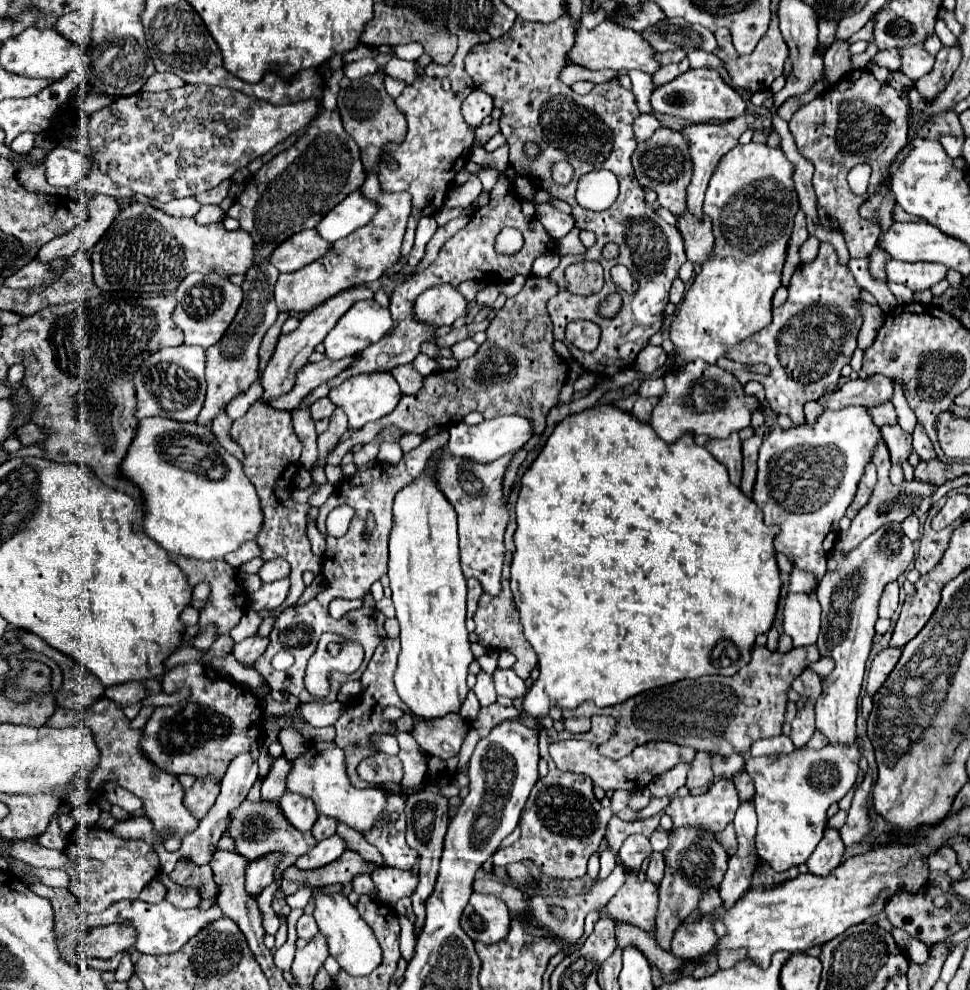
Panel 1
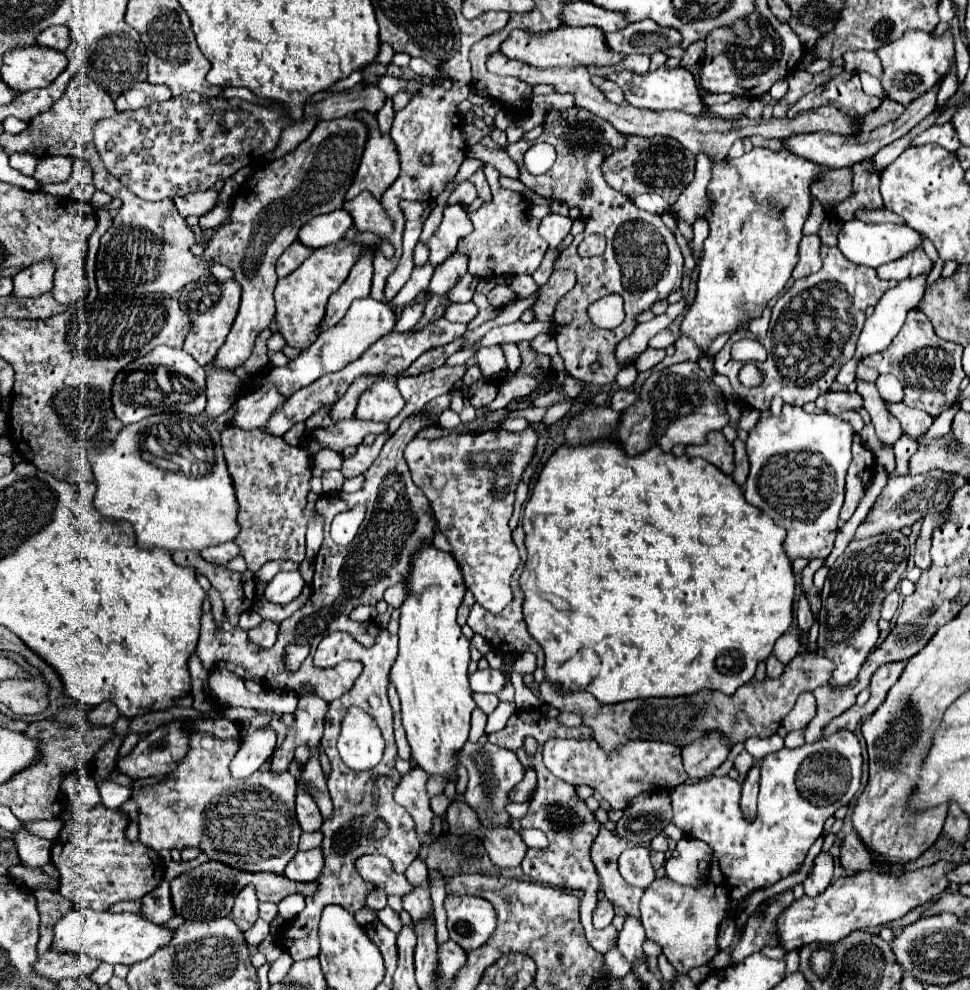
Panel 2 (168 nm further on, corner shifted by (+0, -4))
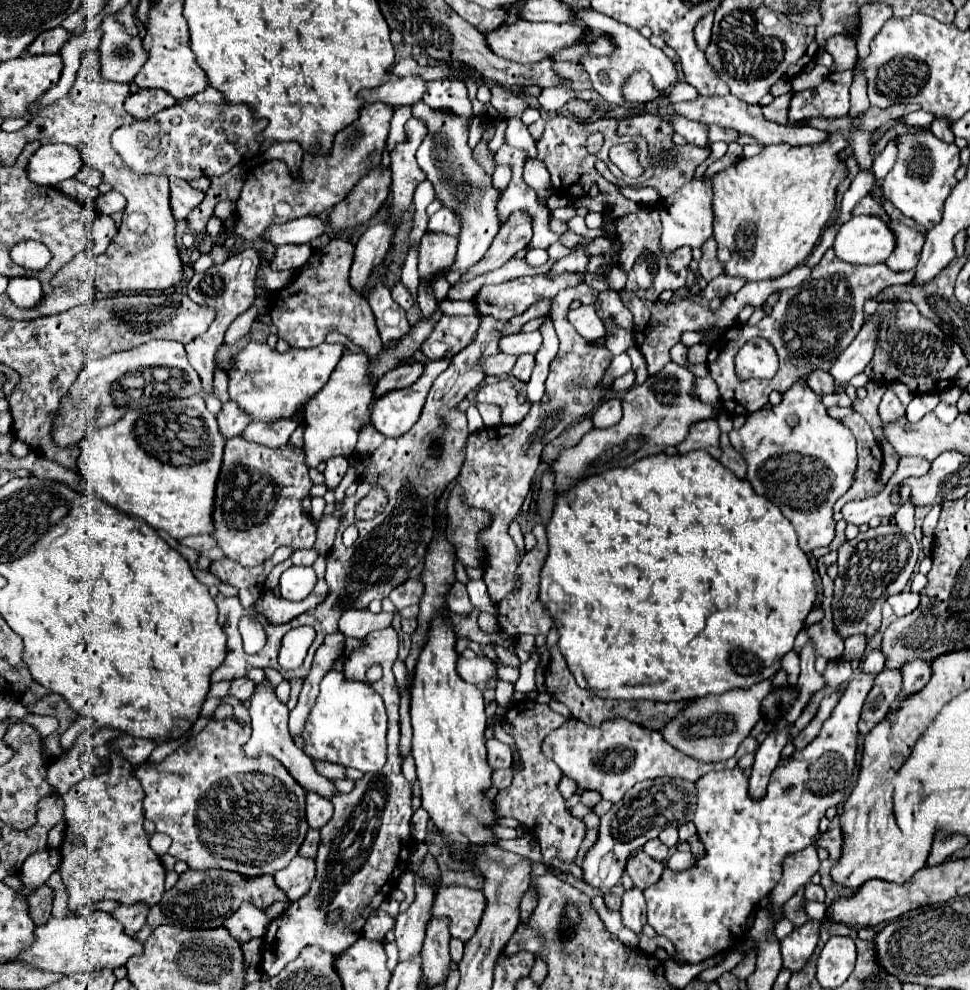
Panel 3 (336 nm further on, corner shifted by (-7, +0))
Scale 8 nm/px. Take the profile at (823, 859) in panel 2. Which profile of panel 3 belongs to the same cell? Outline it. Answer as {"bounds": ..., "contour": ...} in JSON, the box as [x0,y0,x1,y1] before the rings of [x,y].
{"bounds":[804,884,824,902],"contour":[[[806,884],[806,894],[804,894],[806,900],[818,900],[818,902],[824,902],[824,888],[820,884]]]}

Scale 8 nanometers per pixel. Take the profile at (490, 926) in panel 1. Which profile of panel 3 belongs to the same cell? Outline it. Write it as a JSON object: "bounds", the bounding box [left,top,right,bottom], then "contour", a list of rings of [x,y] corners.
{"bounds":[432,886,486,942],"contour":[[[446,886],[436,894],[432,914],[450,918],[450,934],[462,942],[468,942],[486,910],[486,896],[482,890],[466,886]]]}

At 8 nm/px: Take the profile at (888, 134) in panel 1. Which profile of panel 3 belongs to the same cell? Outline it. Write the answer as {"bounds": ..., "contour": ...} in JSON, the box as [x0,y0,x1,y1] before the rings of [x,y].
{"bounds":[788,70,852,122],"contour":[[[852,70],[830,74],[820,86],[794,94],[790,102],[788,122],[798,122],[810,116],[844,116],[850,110],[850,84]]]}

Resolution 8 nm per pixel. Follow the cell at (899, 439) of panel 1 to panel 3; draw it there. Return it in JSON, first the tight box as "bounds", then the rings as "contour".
{"bounds":[878,390,906,424],"contour":[[[886,390],[886,394],[880,400],[878,412],[880,412],[882,422],[890,424],[890,422],[896,422],[898,418],[902,418],[904,412],[906,412],[906,408],[902,406],[902,402],[896,398],[896,394],[892,390]]]}

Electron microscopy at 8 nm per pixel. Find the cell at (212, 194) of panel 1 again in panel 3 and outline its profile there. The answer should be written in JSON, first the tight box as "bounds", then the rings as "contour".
{"bounds":[170,178,204,220],"contour":[[[170,178],[170,206],[176,220],[186,220],[186,216],[204,200],[204,192],[192,188],[188,182]]]}

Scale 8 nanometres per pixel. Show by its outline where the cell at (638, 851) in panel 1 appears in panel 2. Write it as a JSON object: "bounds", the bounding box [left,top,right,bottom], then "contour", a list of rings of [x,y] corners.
{"bounds":[619,846,655,888],"contour":[[[635,846],[619,856],[619,872],[627,884],[637,888],[647,888],[655,880],[655,870],[649,860],[649,850],[645,846]]]}

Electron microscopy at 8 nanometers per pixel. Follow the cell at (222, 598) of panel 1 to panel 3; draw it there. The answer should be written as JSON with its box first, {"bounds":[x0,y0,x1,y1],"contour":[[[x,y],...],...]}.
{"bounds":[210,548,292,608],"contour":[[[278,548],[270,560],[266,560],[264,564],[254,566],[254,568],[244,568],[232,560],[218,560],[218,562],[210,564],[210,572],[214,576],[218,576],[222,582],[236,586],[240,590],[238,598],[240,598],[242,606],[250,608],[260,598],[262,588],[264,588],[264,580],[270,574],[270,570],[276,564],[280,564],[282,560],[290,558],[290,554],[292,554],[290,548]]]}

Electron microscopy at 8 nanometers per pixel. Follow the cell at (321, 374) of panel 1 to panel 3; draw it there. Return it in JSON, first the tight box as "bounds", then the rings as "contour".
{"bounds":[216,402,250,438],"contour":[[[226,402],[220,410],[220,414],[216,416],[220,432],[224,438],[234,438],[240,436],[242,430],[250,424],[250,414],[242,414],[242,410],[238,410],[236,402]]]}

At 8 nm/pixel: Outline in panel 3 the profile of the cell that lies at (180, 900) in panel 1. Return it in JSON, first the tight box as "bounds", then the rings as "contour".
{"bounds":[112,902,150,934],"contour":[[[138,902],[132,906],[120,906],[112,914],[124,924],[126,934],[134,934],[146,926],[148,912],[150,912],[150,906],[146,906],[146,902]]]}

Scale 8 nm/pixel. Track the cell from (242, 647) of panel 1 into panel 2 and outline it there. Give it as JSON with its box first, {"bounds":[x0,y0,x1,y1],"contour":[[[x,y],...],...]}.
{"bounds":[249,620,279,648],"contour":[[[261,620],[259,626],[249,630],[249,638],[251,642],[263,646],[263,648],[271,648],[277,640],[277,632],[279,632],[279,624],[271,622],[271,620]]]}

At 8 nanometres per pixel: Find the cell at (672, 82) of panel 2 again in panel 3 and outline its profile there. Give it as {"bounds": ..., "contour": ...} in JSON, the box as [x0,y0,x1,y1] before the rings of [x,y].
{"bounds":[574,10,680,106],"contour":[[[574,10],[574,16],[576,20],[584,22],[588,28],[590,28],[590,34],[586,36],[584,42],[590,42],[592,40],[592,34],[594,36],[600,36],[600,34],[608,34],[614,44],[616,44],[616,50],[612,56],[606,56],[606,58],[596,58],[596,56],[586,56],[582,58],[582,66],[586,68],[586,72],[590,74],[590,80],[594,84],[594,90],[600,92],[604,96],[604,100],[608,100],[610,104],[618,104],[622,106],[622,82],[626,82],[626,78],[632,74],[632,72],[638,72],[638,70],[646,70],[650,76],[652,76],[652,82],[654,86],[658,88],[658,92],[668,92],[674,84],[680,82],[680,72],[676,68],[676,64],[656,46],[650,44],[648,38],[644,38],[638,30],[634,28],[628,28],[628,26],[622,26],[618,22],[614,22],[612,18],[606,18],[604,14],[598,14],[594,10]]]}

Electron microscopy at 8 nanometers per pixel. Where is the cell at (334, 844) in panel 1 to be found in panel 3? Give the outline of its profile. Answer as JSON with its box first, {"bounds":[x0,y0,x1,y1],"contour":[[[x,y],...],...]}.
{"bounds":[274,856,314,902],"contour":[[[294,856],[284,870],[274,874],[274,880],[288,894],[290,902],[298,900],[302,894],[306,894],[310,882],[314,880],[314,858]]]}

